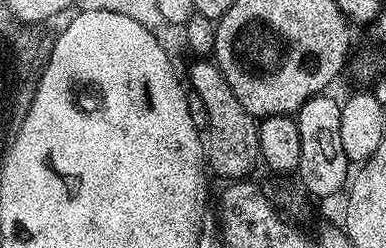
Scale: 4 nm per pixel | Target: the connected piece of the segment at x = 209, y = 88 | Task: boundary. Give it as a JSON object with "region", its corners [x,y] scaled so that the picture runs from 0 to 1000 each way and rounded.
{"region":[[[510,242],[484,282],[484,331],[505,375],[526,399],[536,431],[536,508],[526,524],[531,645],[544,690],[552,685],[580,726],[635,726],[663,669],[671,669],[676,601],[671,597],[671,492],[655,472],[619,403],[609,403],[609,371],[598,371],[598,339],[562,270],[560,246]]]}

